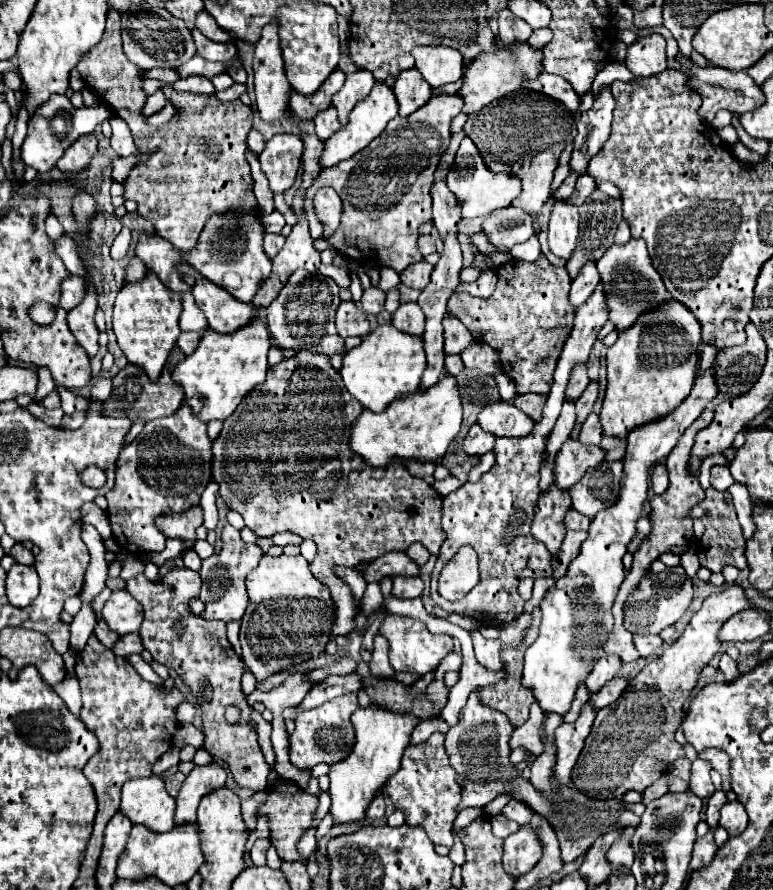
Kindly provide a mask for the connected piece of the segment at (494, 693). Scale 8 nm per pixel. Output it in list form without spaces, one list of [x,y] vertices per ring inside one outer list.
[[[501,656],[501,658],[503,658],[503,670],[509,670],[505,672],[507,676],[493,686],[481,688],[479,700],[481,704],[503,712],[513,724],[513,728],[517,728],[529,718],[533,694],[521,688],[521,674],[519,674],[521,658],[515,658],[515,656]]]

